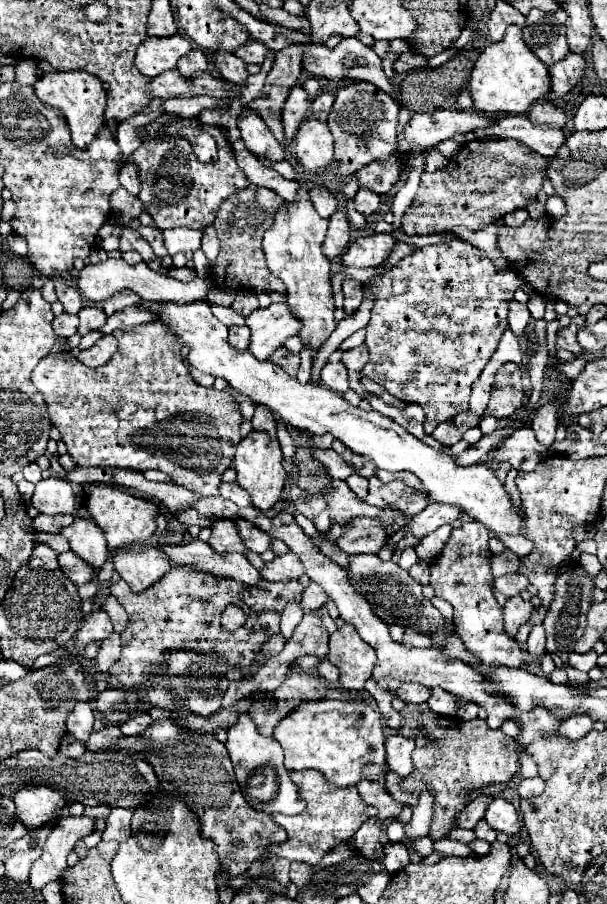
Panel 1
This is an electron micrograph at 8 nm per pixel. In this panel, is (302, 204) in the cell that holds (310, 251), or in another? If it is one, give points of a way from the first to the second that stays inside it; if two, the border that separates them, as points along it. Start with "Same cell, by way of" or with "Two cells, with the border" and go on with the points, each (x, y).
Same cell, by way of (303, 246)

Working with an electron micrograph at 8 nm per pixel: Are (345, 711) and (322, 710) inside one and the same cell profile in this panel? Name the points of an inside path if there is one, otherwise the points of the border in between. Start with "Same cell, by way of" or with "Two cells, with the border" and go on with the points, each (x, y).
Same cell, by way of (333, 706)

